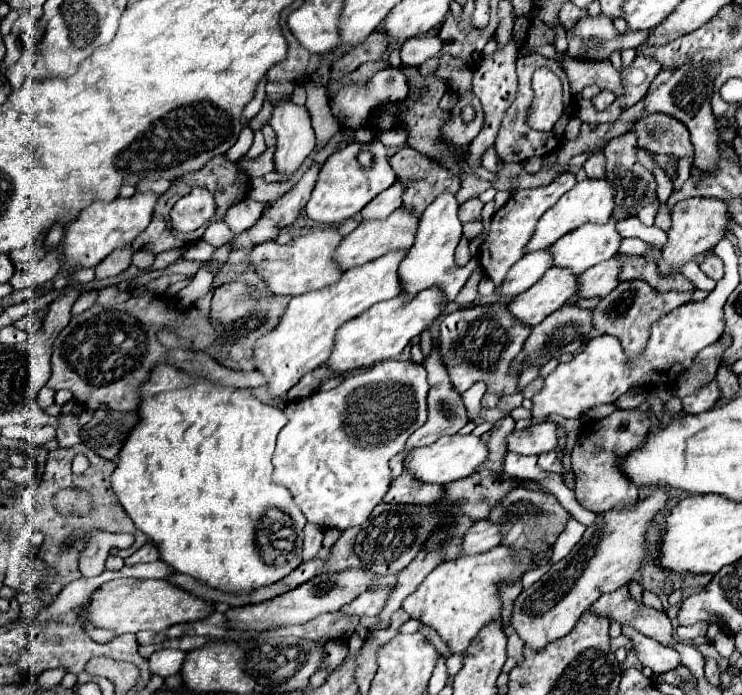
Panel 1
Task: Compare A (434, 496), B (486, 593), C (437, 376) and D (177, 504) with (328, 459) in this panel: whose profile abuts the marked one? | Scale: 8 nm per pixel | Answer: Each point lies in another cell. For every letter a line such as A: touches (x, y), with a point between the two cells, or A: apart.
A: touches (388, 489)
B: apart
C: touches (426, 405)
D: touches (273, 470)

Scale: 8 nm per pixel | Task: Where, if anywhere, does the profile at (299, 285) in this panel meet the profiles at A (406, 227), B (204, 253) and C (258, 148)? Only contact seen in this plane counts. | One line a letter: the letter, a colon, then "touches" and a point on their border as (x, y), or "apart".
A: touches (335, 255)
B: apart
C: apart

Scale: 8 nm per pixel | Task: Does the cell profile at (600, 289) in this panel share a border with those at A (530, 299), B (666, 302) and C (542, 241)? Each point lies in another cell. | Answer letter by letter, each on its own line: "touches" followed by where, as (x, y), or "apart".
A: touches (579, 284)
B: touches (612, 290)
C: apart

